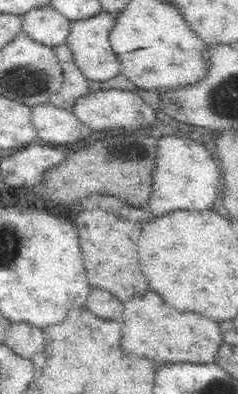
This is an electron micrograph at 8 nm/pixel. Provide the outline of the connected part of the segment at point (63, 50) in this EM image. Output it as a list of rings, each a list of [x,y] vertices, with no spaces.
[[[66,42],[54,48],[64,71],[64,82],[62,88],[52,95],[48,101],[58,108],[72,110],[76,101],[90,92],[90,84],[84,73],[80,70],[74,53]]]

